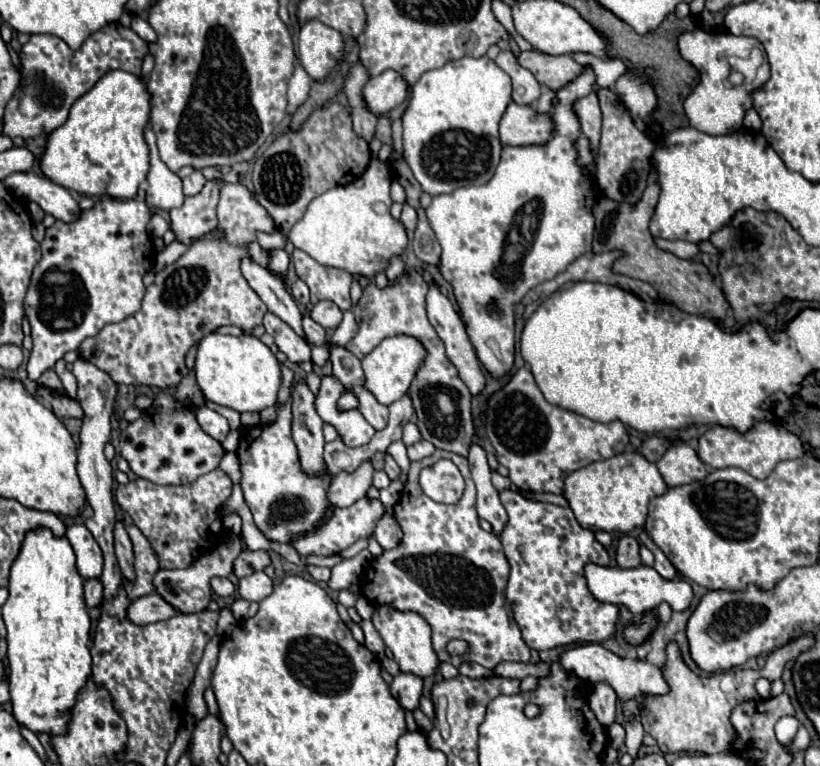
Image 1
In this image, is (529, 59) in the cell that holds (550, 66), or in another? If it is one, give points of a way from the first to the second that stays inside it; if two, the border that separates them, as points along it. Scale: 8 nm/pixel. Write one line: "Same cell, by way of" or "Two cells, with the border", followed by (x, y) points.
Same cell, by way of (540, 65)

